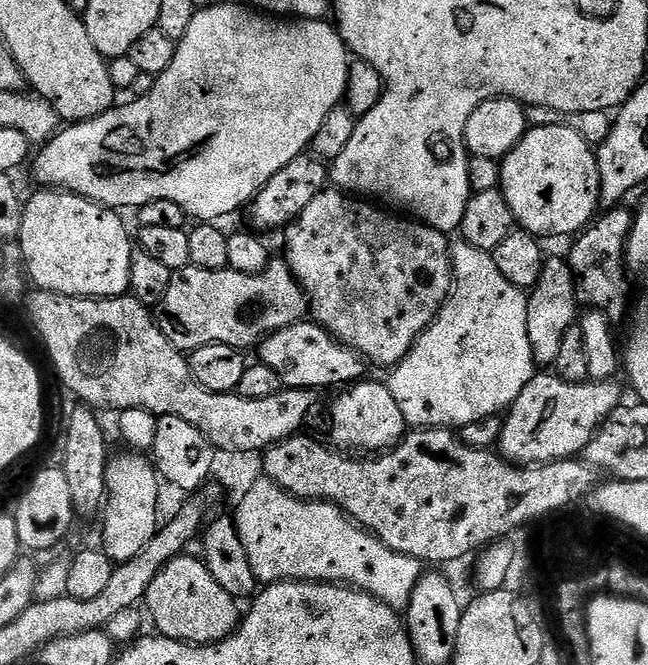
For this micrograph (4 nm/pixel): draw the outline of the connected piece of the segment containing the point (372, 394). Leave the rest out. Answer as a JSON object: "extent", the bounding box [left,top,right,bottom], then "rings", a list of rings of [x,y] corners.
{"extent":[331,382,406,454],"rings":[[[357,382],[345,387],[340,397],[332,404],[332,440],[331,443],[340,450],[351,450],[356,454],[379,454],[396,447],[406,435],[406,425],[402,418],[402,410],[398,410],[398,402],[394,402],[394,394],[390,394],[387,383],[368,384]]]}

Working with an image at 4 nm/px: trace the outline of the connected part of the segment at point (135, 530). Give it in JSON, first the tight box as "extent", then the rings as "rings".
{"extent":[102,455,162,564],"rings":[[[113,455],[109,459],[106,470],[108,495],[102,505],[102,550],[116,564],[125,564],[133,556],[134,546],[145,544],[147,540],[154,538],[161,523],[160,512],[156,507],[160,504],[162,481],[147,455],[128,455],[132,456]]]}

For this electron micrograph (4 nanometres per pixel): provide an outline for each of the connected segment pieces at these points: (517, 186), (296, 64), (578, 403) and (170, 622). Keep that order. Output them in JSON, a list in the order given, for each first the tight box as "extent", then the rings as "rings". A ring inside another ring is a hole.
[{"extent":[499,124,601,238],"rings":[[[561,124],[529,127],[518,146],[500,161],[499,189],[523,231],[537,238],[575,237],[592,223],[596,208],[601,207],[600,171],[593,145]]]},{"extent":[31,2,349,222],"rings":[[[214,2],[209,8],[200,8],[196,11],[190,22],[190,30],[186,30],[186,34],[176,45],[174,62],[166,66],[162,75],[153,79],[152,89],[149,92],[129,99],[129,104],[117,103],[110,111],[103,112],[101,116],[72,122],[61,127],[56,135],[35,153],[34,163],[31,165],[32,172],[36,175],[37,182],[40,183],[37,185],[47,186],[49,189],[61,192],[73,192],[75,196],[92,200],[96,204],[103,204],[104,207],[113,210],[125,210],[124,208],[135,210],[146,202],[165,200],[178,202],[178,206],[182,206],[184,213],[193,221],[220,222],[223,216],[238,211],[240,207],[243,209],[251,205],[252,199],[259,194],[262,186],[266,186],[266,182],[270,182],[270,178],[274,178],[274,174],[278,174],[282,166],[288,165],[293,158],[305,155],[309,151],[312,139],[318,134],[322,122],[326,122],[326,114],[330,114],[330,110],[341,107],[344,91],[348,88],[349,63],[348,47],[344,45],[339,31],[327,19],[269,18],[255,8],[249,8],[244,2],[240,4]]]},{"extent":[499,374,621,466],"rings":[[[537,374],[503,417],[499,455],[517,466],[579,457],[606,417],[621,404],[620,388],[612,380],[571,384],[554,374]]]},{"extent":[143,555,242,644],"rings":[[[178,555],[158,570],[158,578],[150,582],[143,603],[148,604],[148,612],[159,635],[182,644],[216,644],[239,628],[242,608],[236,605],[239,604],[237,597],[226,594],[226,590],[218,586],[203,559],[196,557],[195,560],[188,555]]]}]

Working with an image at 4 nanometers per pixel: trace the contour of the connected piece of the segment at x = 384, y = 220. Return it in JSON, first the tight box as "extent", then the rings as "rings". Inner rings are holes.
{"extent":[283,190,452,370],"rings":[[[325,190],[322,194],[318,194],[318,198],[313,198],[310,206],[306,206],[306,210],[302,210],[302,214],[288,225],[283,236],[283,259],[288,269],[294,274],[296,281],[299,282],[304,295],[308,297],[311,319],[320,324],[335,340],[345,344],[347,348],[353,348],[359,356],[364,357],[369,365],[377,364],[378,367],[384,368],[383,370],[395,368],[402,362],[402,358],[406,358],[414,342],[432,325],[452,289],[452,250],[449,237],[445,233],[434,230],[429,224],[421,224],[415,218],[405,218],[403,215],[381,210],[375,203],[367,199],[357,198],[339,190]]]}

